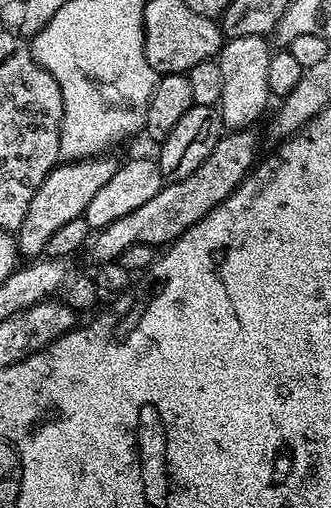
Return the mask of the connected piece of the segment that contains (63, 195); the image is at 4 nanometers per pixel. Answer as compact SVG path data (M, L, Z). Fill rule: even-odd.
M94 156L88 160L65 160L54 166L53 171L39 184L35 196L31 196L31 204L27 204L27 216L23 216L23 224L16 231L17 248L22 255L37 256L42 253L51 240L51 236L63 224L84 215L87 204L91 204L95 192L115 176L118 163L112 162L109 156Z

